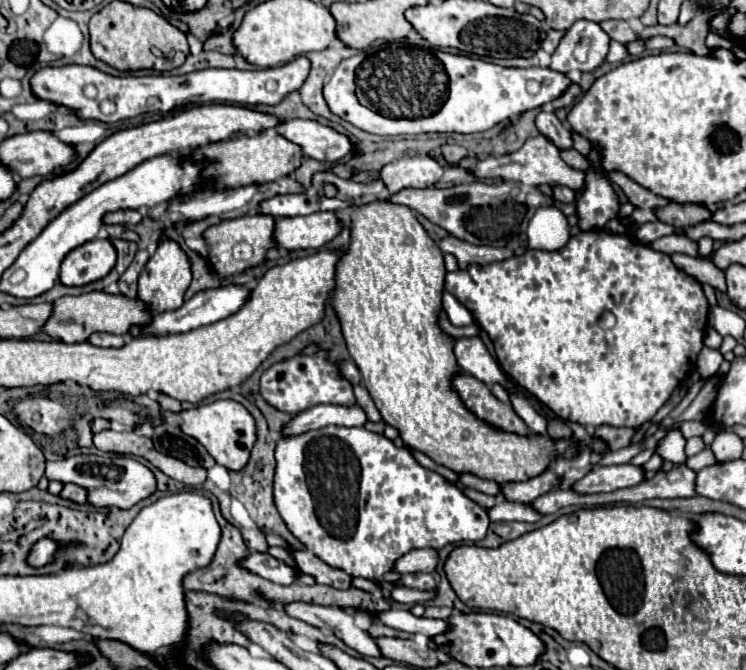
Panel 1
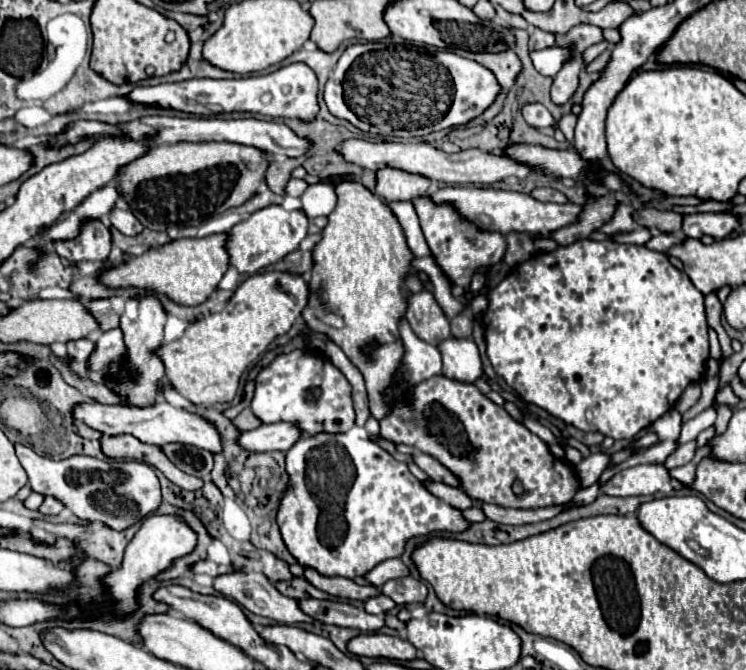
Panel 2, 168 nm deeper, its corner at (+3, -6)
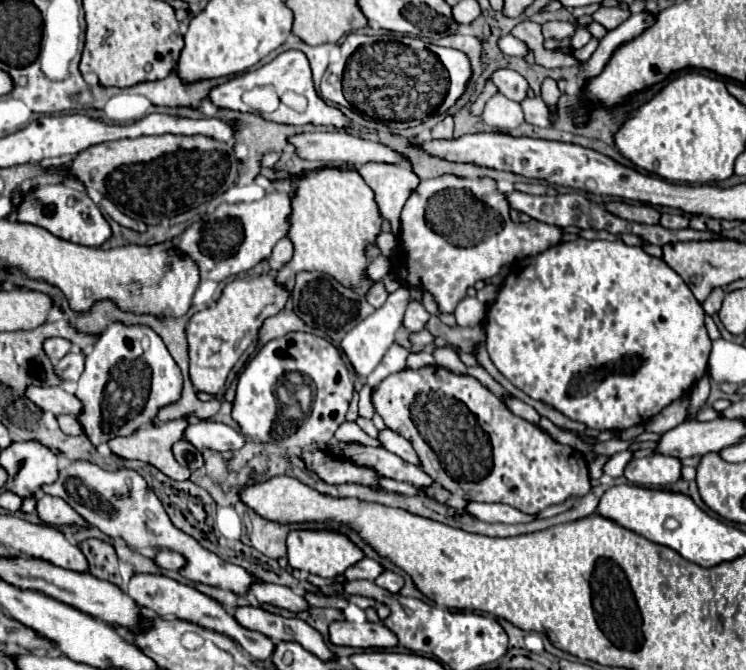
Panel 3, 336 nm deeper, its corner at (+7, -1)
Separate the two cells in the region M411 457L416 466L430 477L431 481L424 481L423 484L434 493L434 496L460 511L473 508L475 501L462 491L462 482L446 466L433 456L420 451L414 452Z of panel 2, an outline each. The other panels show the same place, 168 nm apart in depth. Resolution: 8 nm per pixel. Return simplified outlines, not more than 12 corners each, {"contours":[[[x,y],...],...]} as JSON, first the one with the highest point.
{"contours":[[[416,451],[416,466],[436,481],[461,489],[462,482],[433,456]],[[424,481],[434,496],[460,511],[475,501],[462,489],[436,481]]]}

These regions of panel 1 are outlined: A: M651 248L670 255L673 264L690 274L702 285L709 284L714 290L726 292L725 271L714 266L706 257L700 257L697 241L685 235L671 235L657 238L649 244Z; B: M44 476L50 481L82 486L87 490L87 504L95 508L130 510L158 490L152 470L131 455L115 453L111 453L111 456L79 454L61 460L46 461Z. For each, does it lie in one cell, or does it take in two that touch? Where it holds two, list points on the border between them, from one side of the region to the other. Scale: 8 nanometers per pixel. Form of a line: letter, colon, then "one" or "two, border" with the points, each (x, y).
A: two, border (670, 255), (675, 252), (681, 252), (699, 257)
B: one

